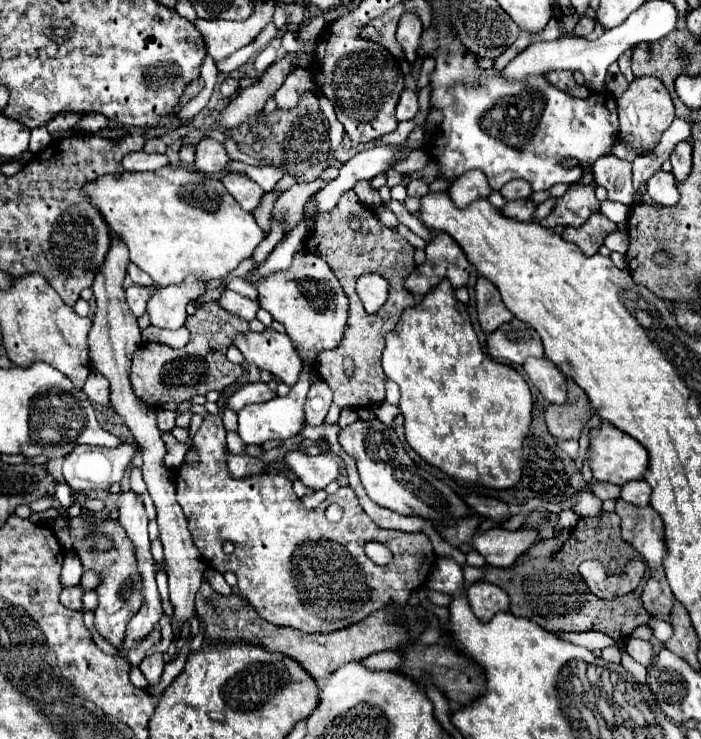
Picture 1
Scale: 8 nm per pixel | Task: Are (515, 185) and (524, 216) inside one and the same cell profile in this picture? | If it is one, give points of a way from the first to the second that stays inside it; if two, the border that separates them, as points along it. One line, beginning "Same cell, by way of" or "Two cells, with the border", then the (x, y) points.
Two cells, with the border (508, 201), (521, 200), (530, 197)

